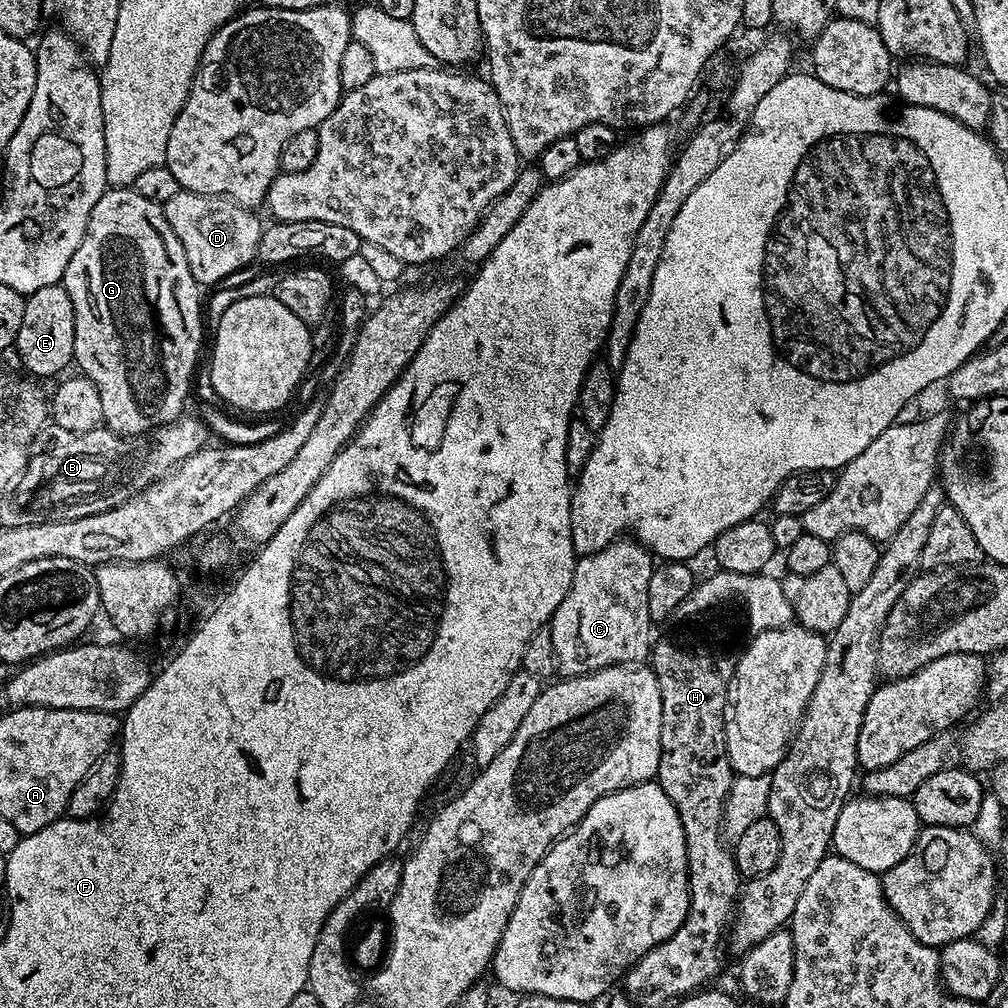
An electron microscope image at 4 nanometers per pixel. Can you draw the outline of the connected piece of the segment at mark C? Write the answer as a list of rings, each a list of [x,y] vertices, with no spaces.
[[[621,538],[576,561],[566,598],[550,621],[557,669],[565,677],[584,676],[599,668],[632,666],[649,659],[654,622],[646,606],[646,586],[654,557],[643,544]]]

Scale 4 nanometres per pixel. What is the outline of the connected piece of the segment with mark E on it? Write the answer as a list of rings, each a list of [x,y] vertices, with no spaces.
[[[63,285],[42,287],[25,301],[22,326],[19,327],[14,352],[24,363],[23,371],[33,377],[59,377],[67,364],[74,360],[74,316],[73,303]]]

